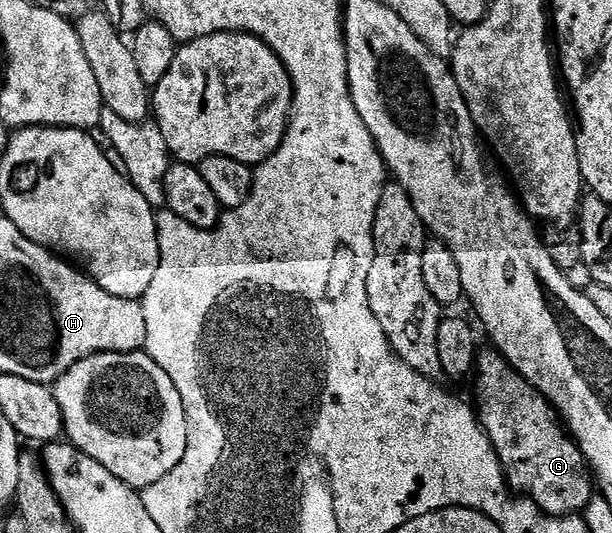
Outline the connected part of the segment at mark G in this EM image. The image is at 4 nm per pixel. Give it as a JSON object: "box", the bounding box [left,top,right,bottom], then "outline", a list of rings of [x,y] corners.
{"box":[476,351,595,517],"outline":[[[496,351],[478,356],[476,377],[481,392],[479,420],[505,466],[510,490],[528,497],[553,517],[577,515],[586,510],[595,496],[594,474],[581,446],[563,428],[562,418],[545,394]]]}

